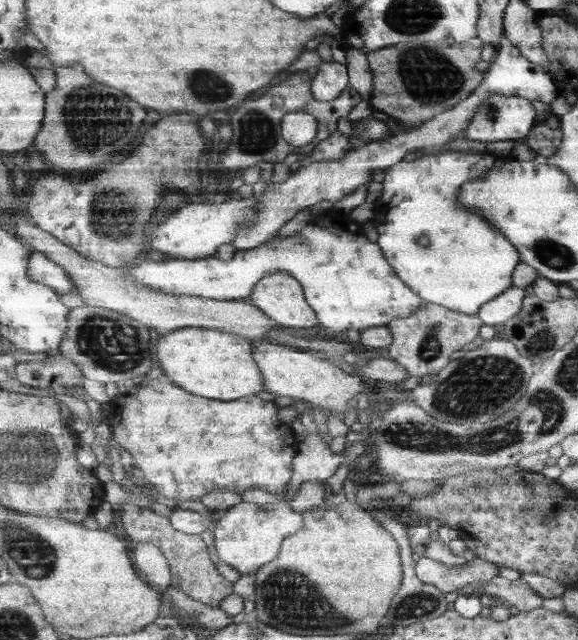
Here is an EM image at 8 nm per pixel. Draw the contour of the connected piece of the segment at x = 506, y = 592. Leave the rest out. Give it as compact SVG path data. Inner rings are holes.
M497 575L493 577L493 581L487 581L483 585L482 592L500 598L508 605L517 607L521 612L543 608L544 598L521 579L511 581L503 575Z

